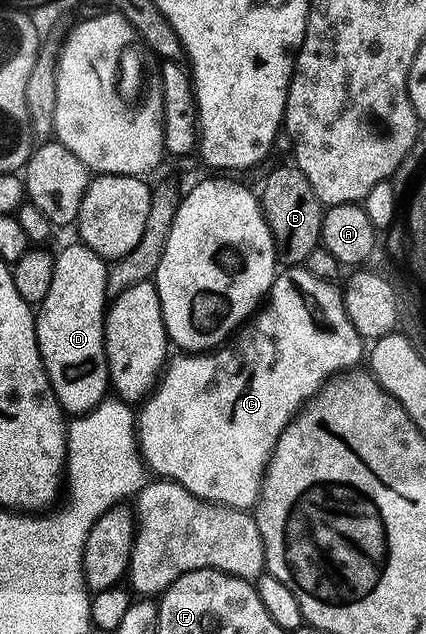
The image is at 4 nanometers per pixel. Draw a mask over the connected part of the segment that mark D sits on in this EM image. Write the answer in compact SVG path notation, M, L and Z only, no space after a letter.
M81 244L57 251L48 296L36 310L34 327L42 363L58 403L70 416L87 414L111 389L106 363L107 265L107 259Z

